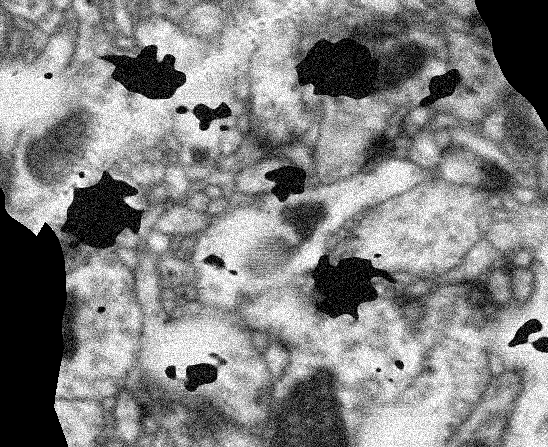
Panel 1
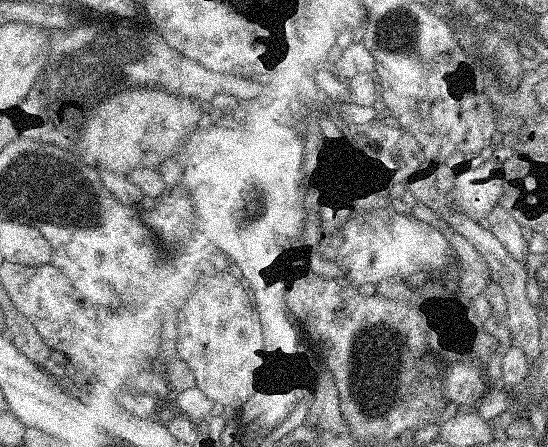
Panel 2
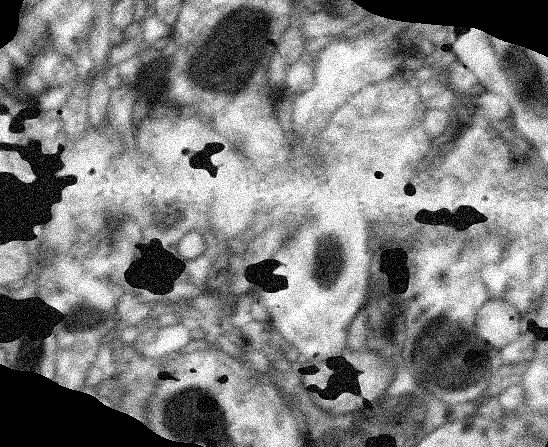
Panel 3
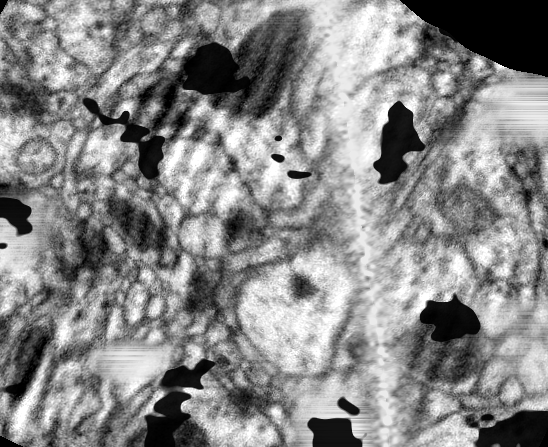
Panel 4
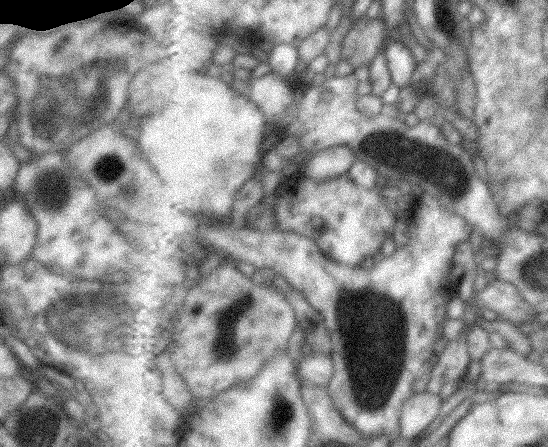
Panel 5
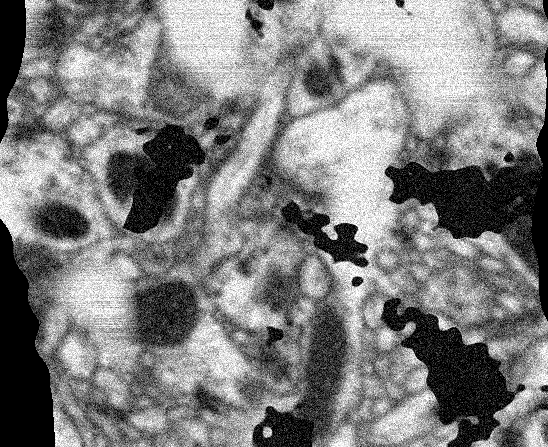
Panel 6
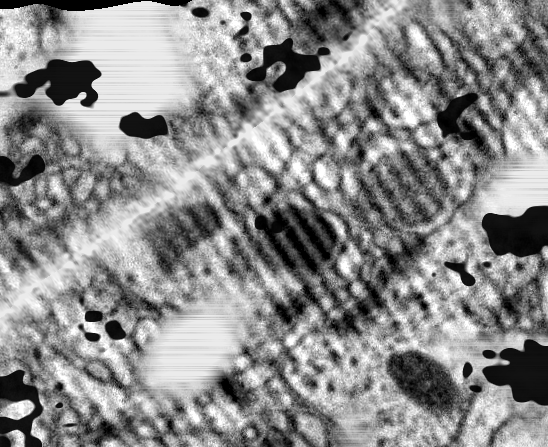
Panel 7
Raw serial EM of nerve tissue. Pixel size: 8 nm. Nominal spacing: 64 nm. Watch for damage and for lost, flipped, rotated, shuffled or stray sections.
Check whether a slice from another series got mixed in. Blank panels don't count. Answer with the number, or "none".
7

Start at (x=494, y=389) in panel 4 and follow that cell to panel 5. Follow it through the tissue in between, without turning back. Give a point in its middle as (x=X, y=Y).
(x=4, y=169)

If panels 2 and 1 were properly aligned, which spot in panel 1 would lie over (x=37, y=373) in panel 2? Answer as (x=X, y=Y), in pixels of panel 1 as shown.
(x=523, y=381)

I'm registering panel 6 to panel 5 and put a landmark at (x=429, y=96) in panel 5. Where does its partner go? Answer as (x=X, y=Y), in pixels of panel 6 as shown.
(x=391, y=387)

